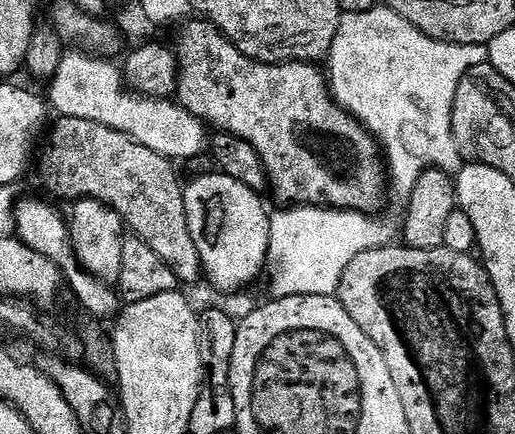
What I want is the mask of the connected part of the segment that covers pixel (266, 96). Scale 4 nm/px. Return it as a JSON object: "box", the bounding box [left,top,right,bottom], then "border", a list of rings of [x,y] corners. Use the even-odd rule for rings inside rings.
{"box":[176,21,388,215],"border":[[[186,21],[181,24],[180,30],[182,32],[179,33],[178,45],[176,44],[177,52],[180,54],[176,94],[178,106],[184,108],[188,113],[192,113],[192,117],[201,119],[203,124],[209,125],[211,128],[213,128],[212,126],[218,127],[214,129],[248,141],[248,145],[252,145],[252,149],[256,149],[256,153],[260,153],[260,161],[264,161],[269,194],[274,194],[282,202],[279,204],[333,207],[340,211],[360,211],[363,215],[374,215],[381,212],[378,210],[386,203],[386,191],[388,195],[388,171],[384,166],[380,148],[374,136],[335,102],[330,93],[327,76],[324,74],[323,68],[322,71],[320,69],[321,66],[313,63],[258,63],[244,53],[240,53],[240,49],[236,49],[236,45],[232,45],[232,41],[228,41],[226,36],[216,30],[210,23],[205,21],[190,22]]]}

